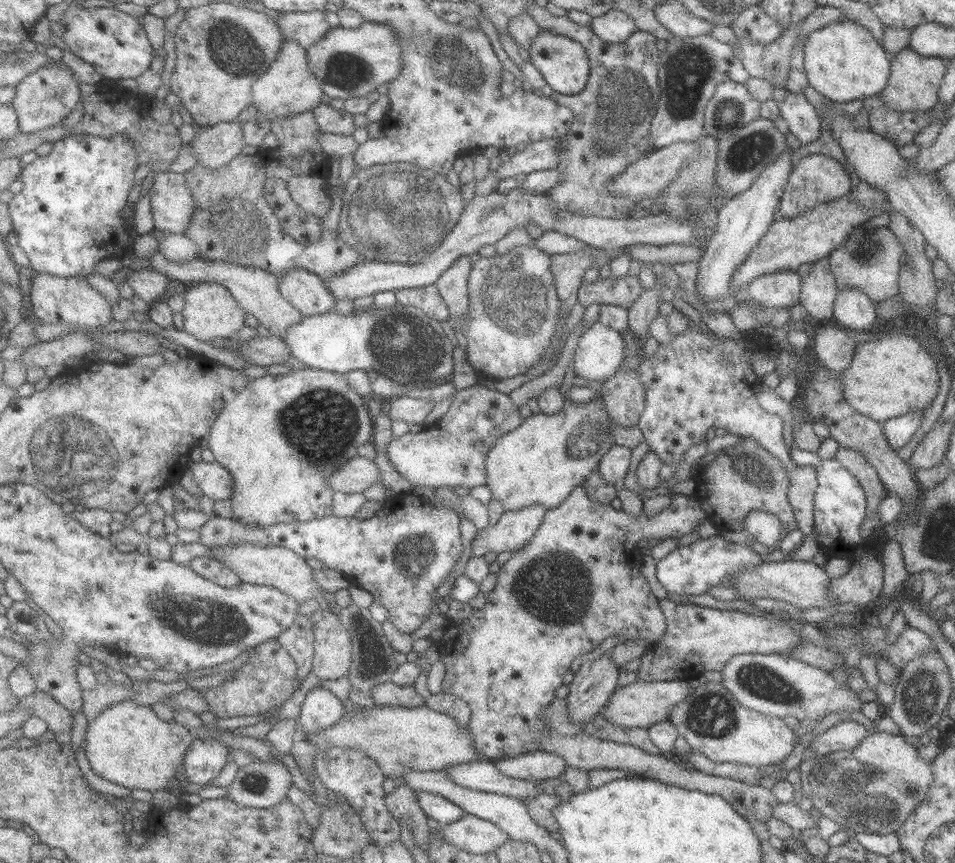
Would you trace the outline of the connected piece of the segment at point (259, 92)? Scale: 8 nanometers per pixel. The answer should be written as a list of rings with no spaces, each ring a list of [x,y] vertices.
[[[284,39],[282,51],[270,70],[254,84],[254,102],[257,108],[255,116],[265,116],[271,122],[289,118],[295,114],[314,111],[323,102],[325,96],[322,82],[310,67],[310,52],[295,39]]]

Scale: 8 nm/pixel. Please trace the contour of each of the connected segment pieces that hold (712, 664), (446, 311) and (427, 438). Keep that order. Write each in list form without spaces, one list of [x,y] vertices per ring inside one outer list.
[[[670,599],[657,600],[661,613],[666,621],[663,636],[649,646],[649,653],[641,656],[641,664],[635,674],[636,681],[671,681],[690,680],[699,677],[705,671],[721,671],[725,662],[731,656],[741,654],[781,654],[786,655],[789,649],[797,644],[805,644],[801,635],[787,626],[777,624],[769,614],[757,616],[752,613],[738,612],[737,610],[715,610],[715,608],[701,608],[694,604],[676,603]]]
[[[436,284],[419,288],[401,288],[401,290],[395,290],[395,296],[401,306],[420,308],[439,321],[450,322],[452,319],[450,308]]]
[[[474,384],[457,392],[450,411],[441,419],[438,427],[393,438],[386,448],[386,454],[394,468],[413,487],[461,486],[471,489],[487,484],[488,454],[498,439],[519,428],[523,421],[519,408],[515,407],[509,394],[487,387],[487,384]]]

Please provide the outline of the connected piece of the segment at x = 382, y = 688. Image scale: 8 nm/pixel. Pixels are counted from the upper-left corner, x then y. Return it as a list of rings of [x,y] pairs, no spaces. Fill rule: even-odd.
[[[392,681],[374,686],[371,697],[376,705],[401,705],[413,708],[426,704],[426,699],[419,696],[419,692],[413,686],[399,686]]]

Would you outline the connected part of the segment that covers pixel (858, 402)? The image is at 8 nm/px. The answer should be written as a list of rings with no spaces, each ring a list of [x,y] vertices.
[[[903,328],[884,332],[875,340],[856,342],[848,367],[839,373],[845,402],[859,414],[881,424],[909,411],[925,410],[936,396],[938,380],[935,361]]]

